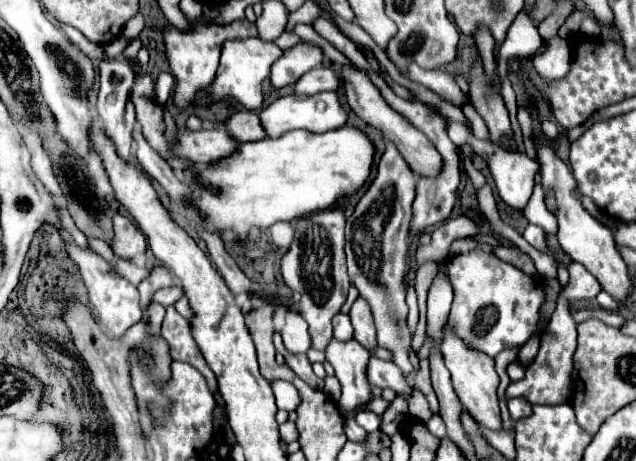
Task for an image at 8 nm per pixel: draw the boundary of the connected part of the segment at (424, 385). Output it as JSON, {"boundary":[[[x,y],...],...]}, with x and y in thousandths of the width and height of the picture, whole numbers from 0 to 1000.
{"boundary":[[[662,781],[659,790],[662,790],[662,807],[649,820],[649,837],[659,842],[671,859],[671,868],[678,876],[678,894],[690,894],[687,859],[684,859],[684,850],[678,842],[678,824],[675,824],[675,790],[671,790],[671,781]]]}

